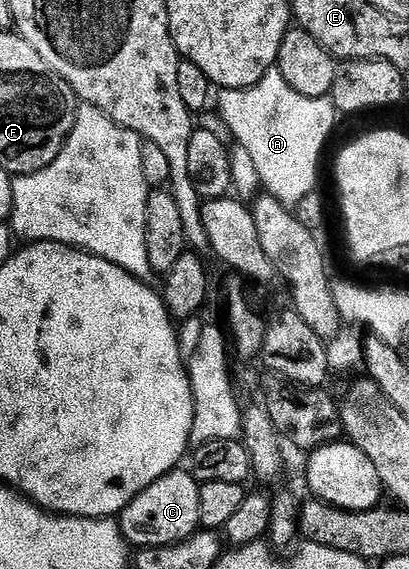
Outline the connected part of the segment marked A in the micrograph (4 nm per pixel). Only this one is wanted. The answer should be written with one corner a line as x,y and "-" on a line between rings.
275,66
248,89
222,90
216,106
240,146
251,153
265,191
286,209
293,209
304,196
312,194
318,180
322,150
338,120
331,97
300,95

